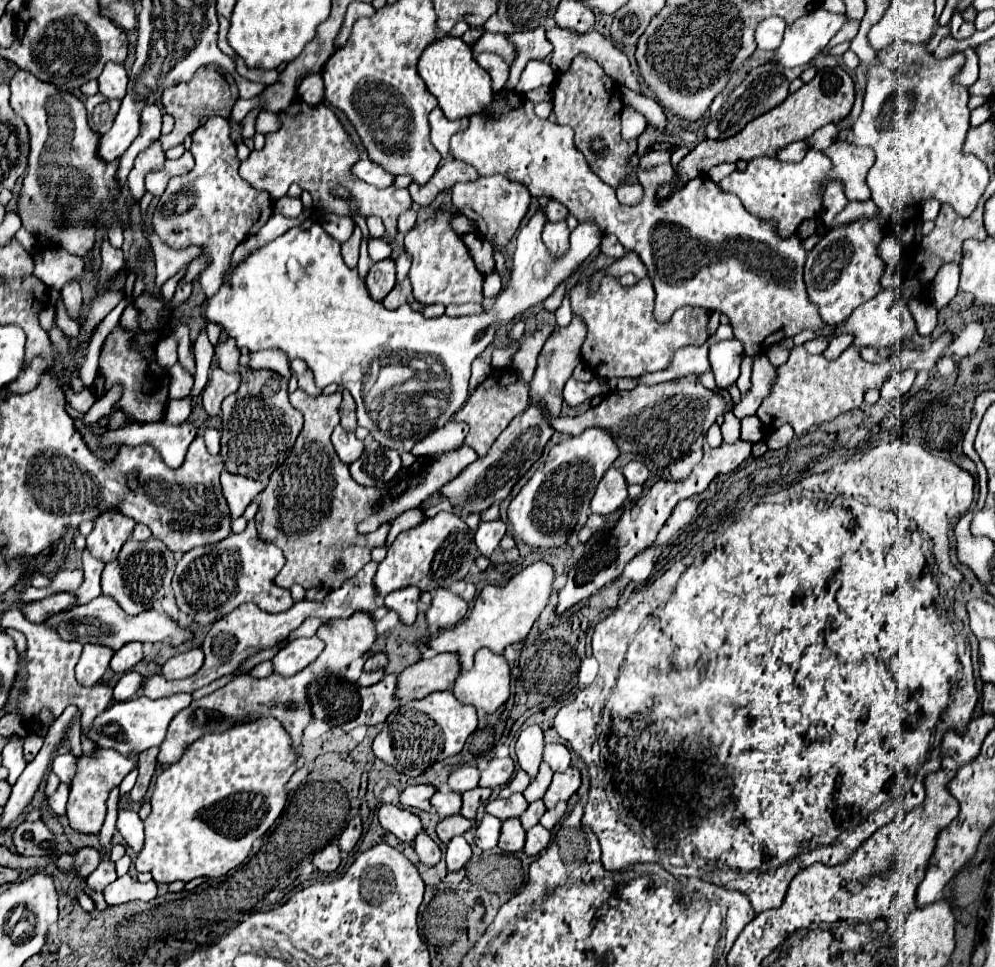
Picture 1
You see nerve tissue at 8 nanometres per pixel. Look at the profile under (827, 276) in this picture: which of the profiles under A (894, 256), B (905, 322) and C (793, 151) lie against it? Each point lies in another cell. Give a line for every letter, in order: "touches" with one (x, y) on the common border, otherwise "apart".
A: touches (877, 253)
B: touches (858, 306)
C: apart

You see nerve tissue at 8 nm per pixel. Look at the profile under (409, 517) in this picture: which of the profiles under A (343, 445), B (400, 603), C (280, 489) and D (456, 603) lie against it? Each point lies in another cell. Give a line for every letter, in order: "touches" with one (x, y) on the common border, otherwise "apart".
A: apart
B: apart
C: touches (386, 534)
D: apart

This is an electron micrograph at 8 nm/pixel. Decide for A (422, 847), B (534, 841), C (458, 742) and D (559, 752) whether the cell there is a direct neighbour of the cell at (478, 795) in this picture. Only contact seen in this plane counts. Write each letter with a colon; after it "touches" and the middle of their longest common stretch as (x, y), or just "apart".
A: apart
B: apart
C: apart
D: apart

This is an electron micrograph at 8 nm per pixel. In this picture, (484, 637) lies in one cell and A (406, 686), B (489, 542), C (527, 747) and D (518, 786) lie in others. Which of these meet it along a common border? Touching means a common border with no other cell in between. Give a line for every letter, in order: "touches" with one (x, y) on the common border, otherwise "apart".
A: touches (454, 655)
B: apart
C: apart
D: apart

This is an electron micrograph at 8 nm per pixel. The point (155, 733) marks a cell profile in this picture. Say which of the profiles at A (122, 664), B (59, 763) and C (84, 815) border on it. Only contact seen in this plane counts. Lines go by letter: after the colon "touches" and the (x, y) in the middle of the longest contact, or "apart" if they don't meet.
A: apart
B: apart
C: touches (118, 750)

